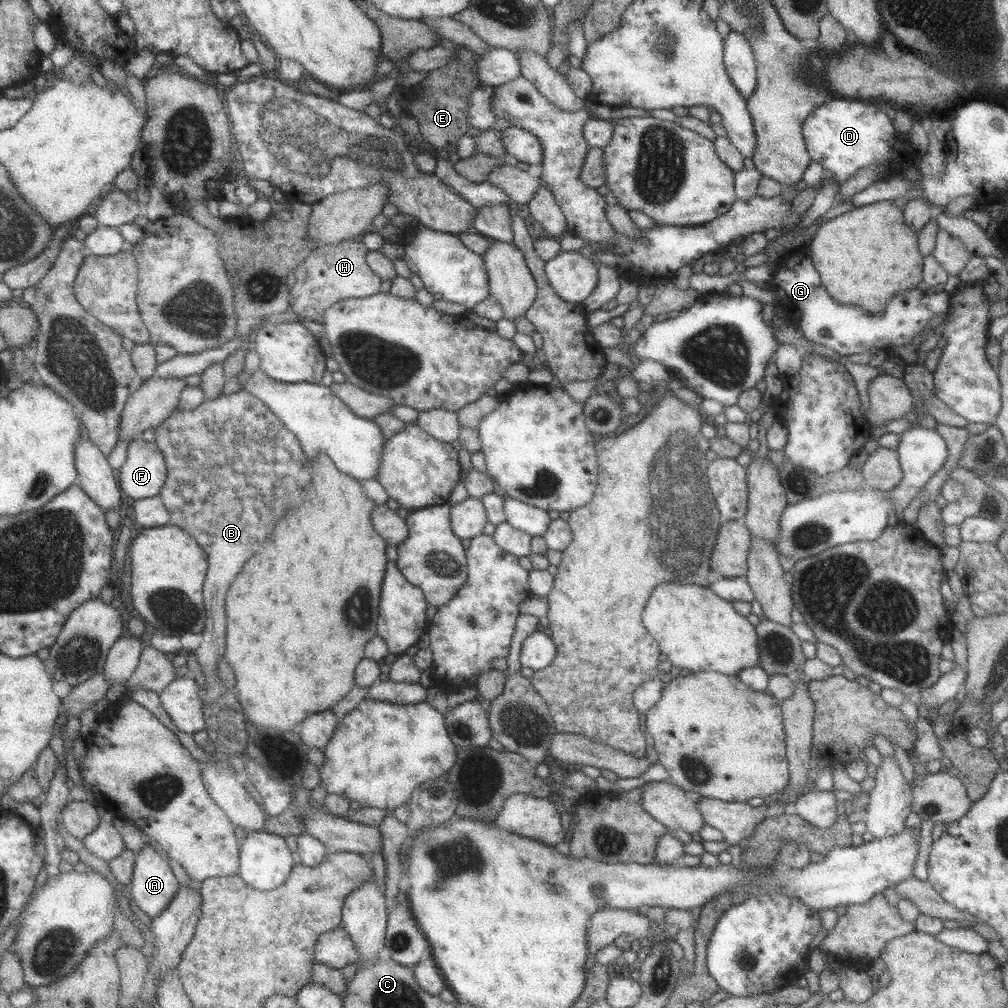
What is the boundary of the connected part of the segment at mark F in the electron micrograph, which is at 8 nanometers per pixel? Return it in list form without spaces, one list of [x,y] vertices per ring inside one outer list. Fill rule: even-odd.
[[[139,437],[128,444],[126,461],[119,470],[123,494],[134,500],[158,495],[167,475],[161,450]]]

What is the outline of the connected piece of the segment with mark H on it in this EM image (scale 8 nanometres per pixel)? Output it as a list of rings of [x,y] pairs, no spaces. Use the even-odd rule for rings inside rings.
[[[356,237],[314,249],[294,270],[297,281],[289,291],[292,300],[289,310],[320,323],[324,320],[326,309],[334,303],[366,298],[380,292],[383,278],[366,263],[367,256],[368,249],[363,242],[356,241]]]

